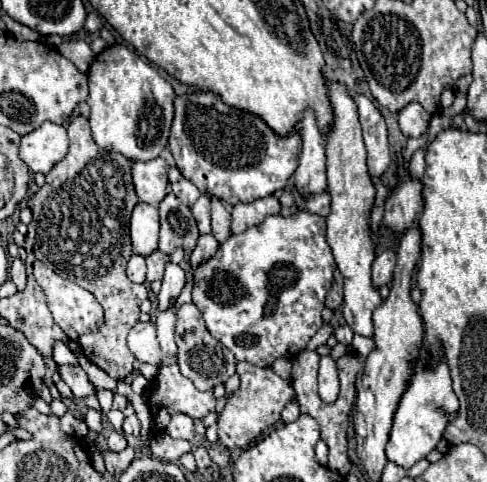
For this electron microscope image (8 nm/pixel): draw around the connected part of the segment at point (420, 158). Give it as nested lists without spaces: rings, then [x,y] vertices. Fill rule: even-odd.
[[[421,148],[421,150],[417,150],[415,156],[411,158],[411,176],[413,176],[415,180],[419,180],[419,178],[423,176],[423,172],[425,172],[425,150]]]

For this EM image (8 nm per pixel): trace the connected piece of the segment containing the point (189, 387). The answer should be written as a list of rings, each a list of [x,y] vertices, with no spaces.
[[[173,364],[173,366],[159,366],[159,374],[157,374],[157,378],[153,380],[153,390],[151,390],[151,394],[147,396],[147,402],[149,402],[151,418],[153,418],[151,434],[159,434],[159,430],[165,430],[167,424],[169,424],[169,420],[171,420],[171,416],[173,416],[175,412],[183,412],[183,414],[191,416],[193,420],[203,420],[203,418],[215,408],[213,390],[199,392],[199,390],[193,386],[193,382],[179,372],[179,366],[177,366],[177,364]]]

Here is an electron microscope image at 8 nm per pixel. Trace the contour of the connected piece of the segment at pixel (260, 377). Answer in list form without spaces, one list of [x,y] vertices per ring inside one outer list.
[[[239,362],[237,374],[241,376],[241,388],[227,400],[227,406],[217,418],[219,444],[229,450],[245,450],[253,440],[257,440],[265,430],[281,420],[281,410],[295,398],[293,386],[277,376],[273,368],[257,368],[249,362]]]

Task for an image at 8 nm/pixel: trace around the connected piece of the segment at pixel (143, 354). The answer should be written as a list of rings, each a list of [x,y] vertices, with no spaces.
[[[137,322],[129,336],[127,336],[127,344],[129,344],[129,350],[135,354],[135,358],[139,362],[147,362],[147,364],[155,364],[159,366],[159,340],[157,340],[157,334],[155,334],[155,324],[153,322]]]

